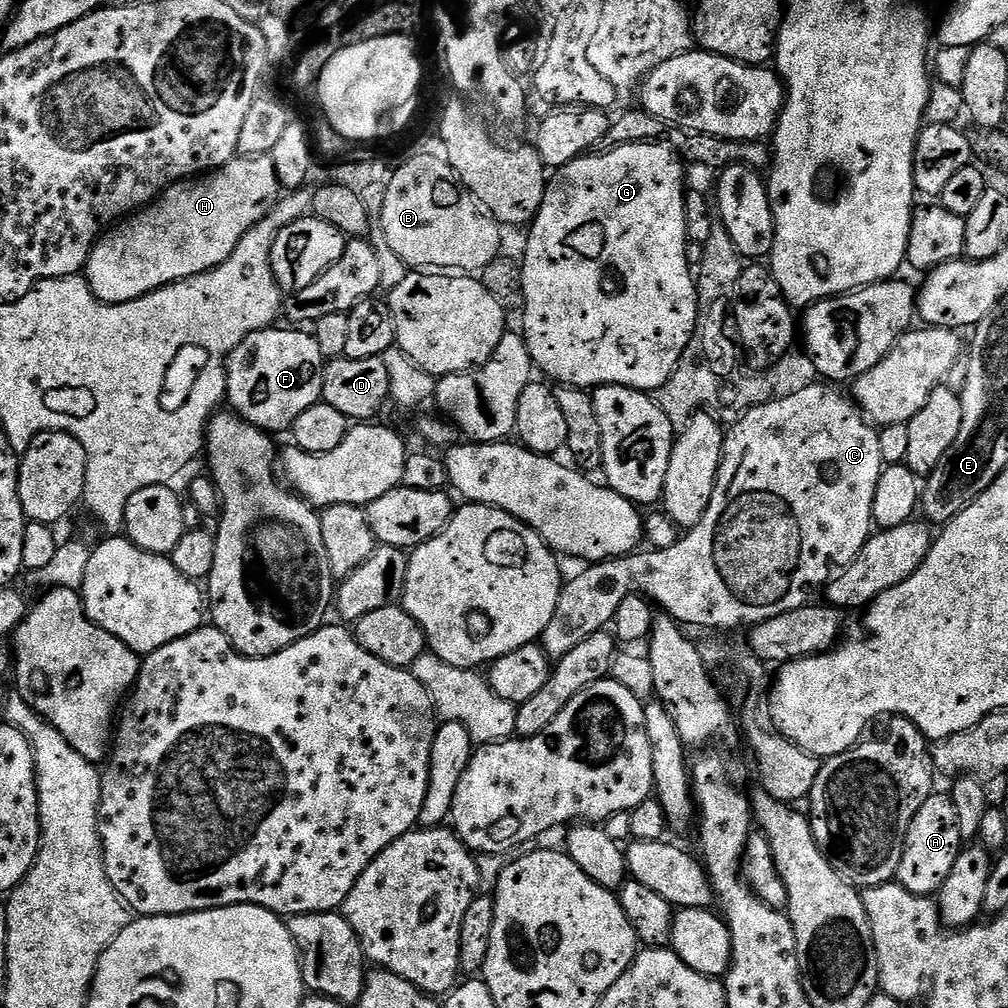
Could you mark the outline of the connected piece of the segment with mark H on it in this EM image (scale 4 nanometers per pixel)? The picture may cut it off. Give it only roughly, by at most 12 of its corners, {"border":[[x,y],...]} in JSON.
{"border":[[271,155],[179,180],[101,235],[125,304],[226,262],[281,203]]}

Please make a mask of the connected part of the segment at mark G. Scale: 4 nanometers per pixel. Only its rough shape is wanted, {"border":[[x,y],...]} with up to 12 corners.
{"border":[[571,160],[524,248],[549,381],[651,393],[700,315],[685,161]]}

